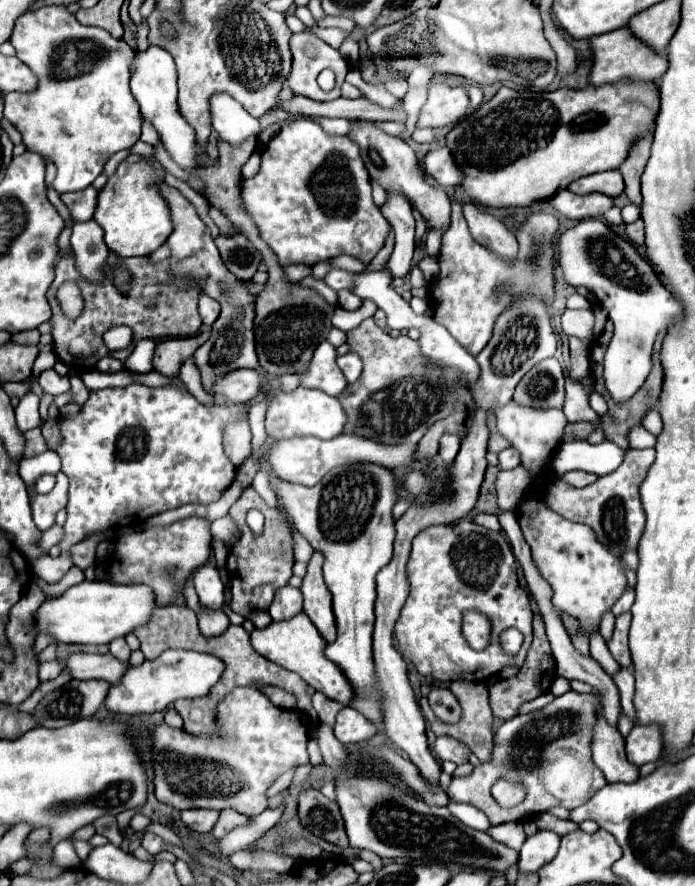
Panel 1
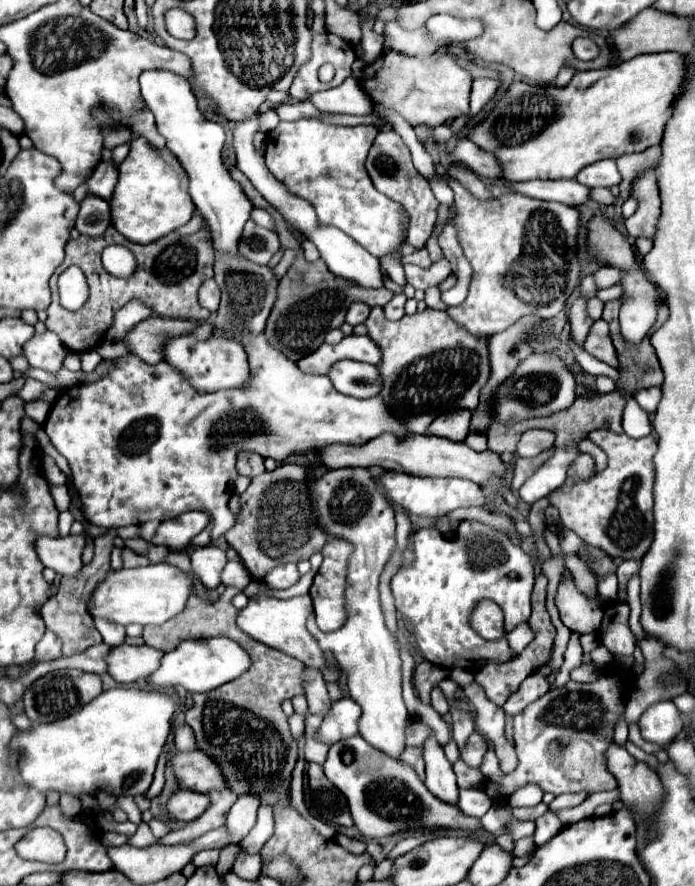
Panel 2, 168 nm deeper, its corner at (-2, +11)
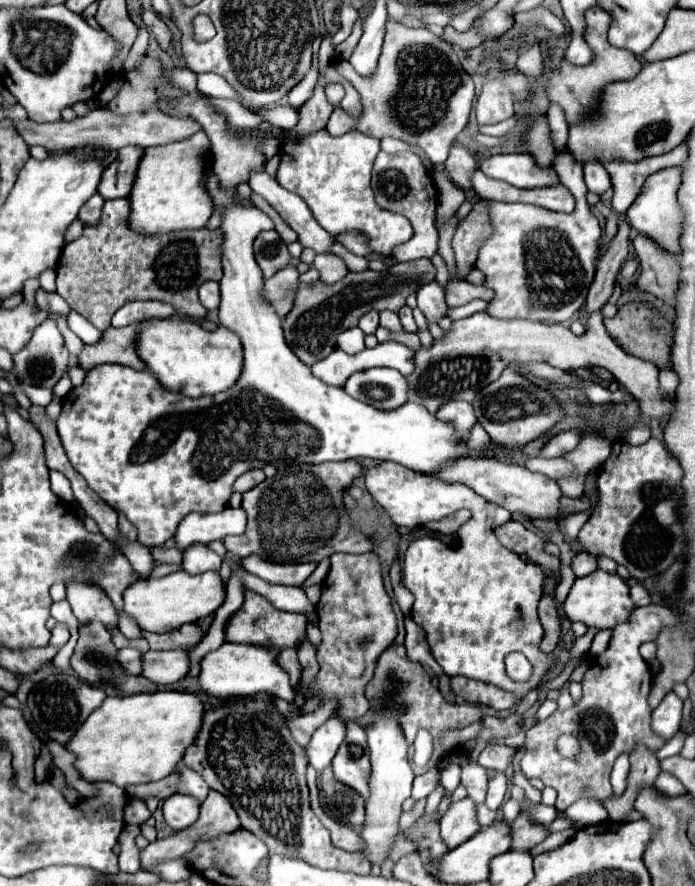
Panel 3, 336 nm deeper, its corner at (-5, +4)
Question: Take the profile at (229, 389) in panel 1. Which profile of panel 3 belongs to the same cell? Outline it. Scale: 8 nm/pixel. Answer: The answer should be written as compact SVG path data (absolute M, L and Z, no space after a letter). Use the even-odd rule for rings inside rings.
M172 315L166 319L146 319L140 321L134 345L138 357L146 363L148 371L162 381L162 387L186 397L222 393L232 387L242 373L242 343L238 335L224 325L218 325L214 331L206 331L190 317Z

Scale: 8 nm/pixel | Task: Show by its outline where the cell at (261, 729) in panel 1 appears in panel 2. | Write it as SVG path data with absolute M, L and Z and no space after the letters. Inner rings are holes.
M199 748L191 752L175 750L171 756L171 768L179 788L191 788L193 792L203 794L227 788L223 776L219 776L219 764L215 764L205 752L199 752Z

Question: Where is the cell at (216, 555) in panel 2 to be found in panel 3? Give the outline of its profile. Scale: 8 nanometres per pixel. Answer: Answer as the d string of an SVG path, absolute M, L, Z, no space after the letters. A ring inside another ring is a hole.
M194 543L188 549L184 549L182 569L186 569L190 575L200 575L204 571L220 571L220 563L222 557L202 543Z

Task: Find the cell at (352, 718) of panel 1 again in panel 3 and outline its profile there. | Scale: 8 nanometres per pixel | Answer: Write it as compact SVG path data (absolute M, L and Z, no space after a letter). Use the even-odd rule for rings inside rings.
M330 717L324 725L320 725L306 747L308 765L312 765L318 773L326 769L332 763L340 743L344 741L344 735L346 725L338 717Z

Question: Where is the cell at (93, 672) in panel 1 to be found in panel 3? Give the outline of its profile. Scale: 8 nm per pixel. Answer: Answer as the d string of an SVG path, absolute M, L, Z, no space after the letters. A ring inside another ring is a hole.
M184 649L174 651L148 651L144 655L142 675L158 685L176 683L190 671L190 653Z

